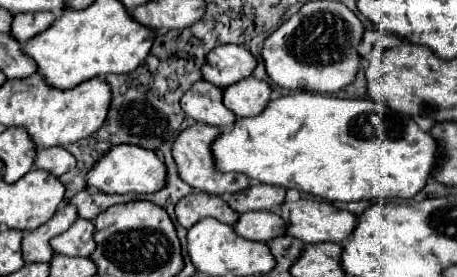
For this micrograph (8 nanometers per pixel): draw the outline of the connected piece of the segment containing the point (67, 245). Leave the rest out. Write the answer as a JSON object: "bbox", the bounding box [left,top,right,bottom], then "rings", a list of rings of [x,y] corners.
{"bbox":[51,218,95,256],"rings":[[[79,218],[79,220],[75,220],[75,224],[67,232],[55,236],[51,240],[51,246],[57,254],[91,256],[95,252],[93,234],[95,234],[95,224],[91,220]]]}

